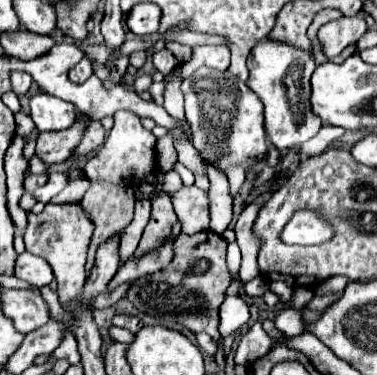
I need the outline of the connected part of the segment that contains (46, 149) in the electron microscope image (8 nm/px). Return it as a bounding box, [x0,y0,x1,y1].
[36,113,88,163]

